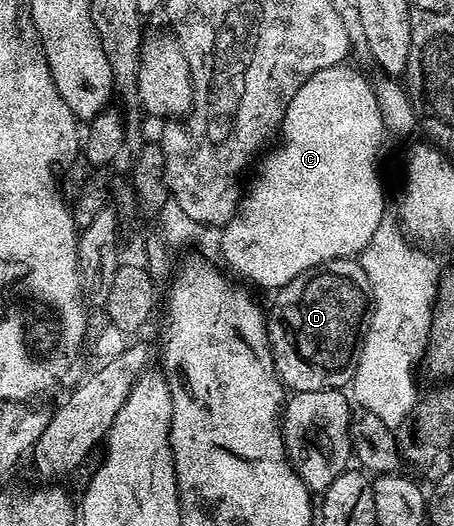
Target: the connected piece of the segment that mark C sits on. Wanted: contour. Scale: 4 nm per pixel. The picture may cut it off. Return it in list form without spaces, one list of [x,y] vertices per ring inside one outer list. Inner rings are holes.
[[[338,66],[336,68],[328,68],[327,70],[319,70],[319,74],[311,74],[311,78],[307,82],[303,82],[303,86],[299,86],[295,98],[291,98],[291,102],[287,106],[285,117],[281,120],[279,133],[281,145],[277,149],[274,147],[260,161],[260,164],[262,163],[261,169],[259,169],[259,164],[259,167],[256,169],[256,172],[258,171],[257,177],[254,178],[253,185],[250,188],[248,185],[241,203],[237,205],[237,213],[233,215],[229,224],[224,225],[223,231],[220,233],[220,235],[222,234],[221,256],[229,263],[230,269],[228,268],[228,271],[234,277],[242,276],[243,279],[250,280],[250,282],[245,281],[250,285],[258,284],[261,288],[280,290],[286,284],[296,280],[298,276],[312,273],[327,262],[360,257],[362,250],[371,242],[375,230],[380,226],[382,220],[386,219],[385,192],[381,189],[381,176],[377,173],[377,155],[381,152],[381,139],[386,138],[387,131],[384,126],[384,120],[380,116],[380,108],[377,105],[377,93],[374,87],[371,84],[369,86],[368,82],[355,69],[345,67]]]

